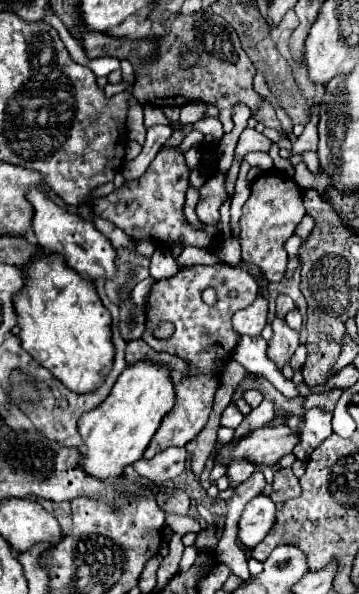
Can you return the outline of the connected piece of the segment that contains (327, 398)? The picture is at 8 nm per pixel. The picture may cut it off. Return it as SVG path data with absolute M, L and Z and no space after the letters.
M336 388L336 390L330 390L330 392L324 392L324 394L310 394L306 396L306 404L304 404L304 410L310 410L312 406L318 406L318 408L324 408L328 412L334 410L334 404L336 400L342 396L342 390Z

